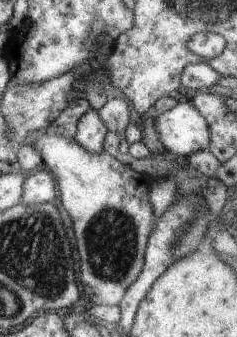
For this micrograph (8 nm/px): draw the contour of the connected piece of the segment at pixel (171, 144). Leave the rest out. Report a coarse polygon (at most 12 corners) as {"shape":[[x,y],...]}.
{"shape":[[187,100],[157,114],[164,150],[186,158],[207,148],[204,117]]}

